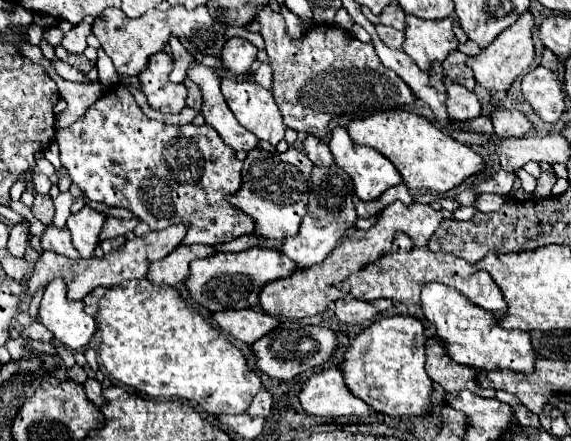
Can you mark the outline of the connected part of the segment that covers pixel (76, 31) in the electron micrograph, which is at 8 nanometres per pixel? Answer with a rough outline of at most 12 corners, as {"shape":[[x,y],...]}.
{"shape":[[83,18],[71,28],[61,46],[69,52],[83,52],[93,18]]}

